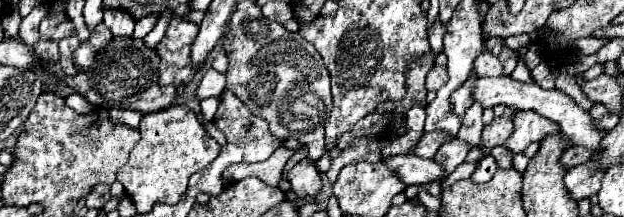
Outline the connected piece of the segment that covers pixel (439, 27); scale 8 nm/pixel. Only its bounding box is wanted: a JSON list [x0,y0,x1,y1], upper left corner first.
[429,18,445,52]

